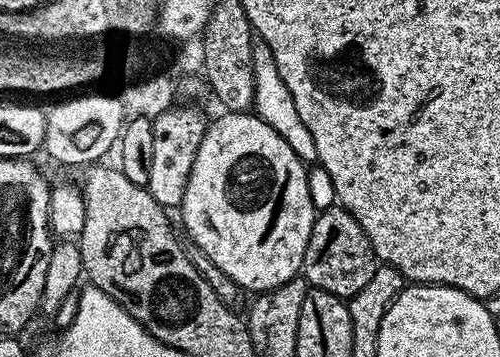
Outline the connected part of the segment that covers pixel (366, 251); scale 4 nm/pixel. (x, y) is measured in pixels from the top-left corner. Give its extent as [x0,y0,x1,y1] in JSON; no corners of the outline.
[302,205,376,301]

